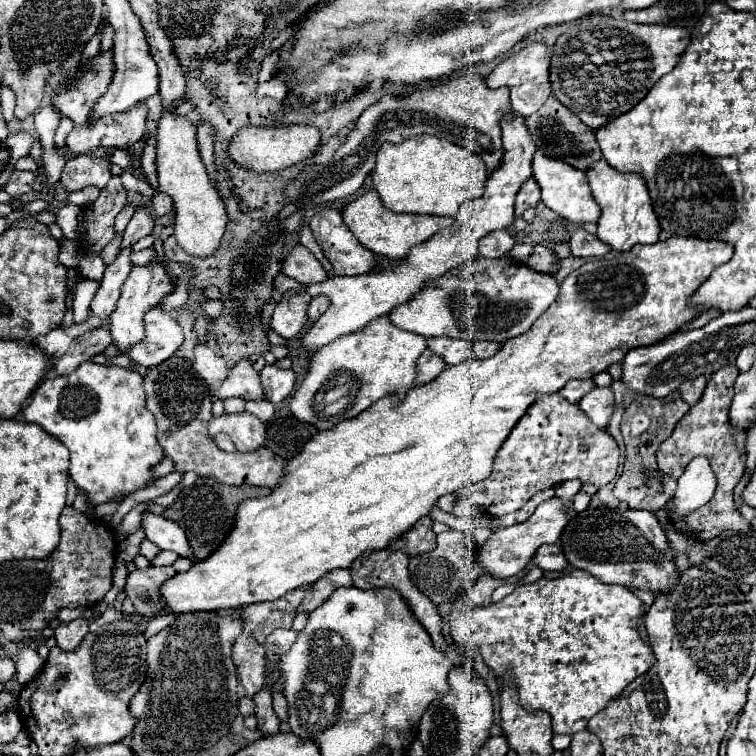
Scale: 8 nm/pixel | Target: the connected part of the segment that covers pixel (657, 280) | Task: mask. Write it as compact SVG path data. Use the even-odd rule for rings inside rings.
M671 237L667 241L657 241L653 245L635 245L631 251L619 253L617 257L607 257L607 259L597 259L597 261L589 261L585 265L581 265L579 269L575 269L563 283L561 283L561 291L557 301L531 325L529 333L523 333L521 337L515 337L513 341L507 341L493 357L489 359L467 359L459 365L453 367L445 367L441 371L439 377L435 377L433 381L425 383L425 385L413 385L405 397L393 397L387 395L383 399L379 399L377 403L373 403L369 409L365 409L363 413L359 413L353 419L341 421L339 425L325 429L325 431L317 431L307 443L305 447L285 463L281 481L277 487L271 489L271 493L267 497L255 497L255 499L245 499L239 503L237 513L235 513L235 523L233 529L229 531L229 535L223 539L223 543L203 561L197 561L191 565L189 571L185 573L177 573L171 579L167 579L161 585L161 601L165 605L165 609L169 609L169 613L173 615L181 615L181 613L189 613L189 611L219 611L219 609L237 609L243 605L251 605L251 603L261 603L261 601L275 601L279 597L283 597L287 591L293 591L297 587L305 587L315 583L319 577L323 577L327 571L331 569L339 569L339 567L351 567L351 561L355 561L359 555L373 551L373 549L383 549L389 545L389 541L393 537L397 537L397 533L403 533L405 529L413 527L423 515L427 515L431 511L431 507L435 505L435 501L441 495L447 493L455 493L457 489L483 481L485 477L489 477L491 467L493 467L493 457L497 453L497 449L501 447L501 443L505 441L505 437L511 433L511 429L515 427L515 423L523 417L523 413L529 409L529 405L533 405L539 397L543 395L551 395L557 393L565 381L569 379L587 379L593 377L599 371L605 371L611 363L619 363L621 357L635 347L645 347L645 345L653 345L661 339L665 339L667 335L671 335L675 329L679 329L683 323L691 321L697 315L697 309L689 309L687 305L687 297L723 263L727 263L733 255L731 245L725 243L717 243L717 241L697 241L693 237Z

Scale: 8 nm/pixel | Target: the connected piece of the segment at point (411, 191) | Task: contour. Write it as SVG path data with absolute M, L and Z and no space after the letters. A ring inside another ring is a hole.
M415 135L401 143L383 143L377 151L371 177L387 209L449 217L453 217L465 201L479 197L487 181L485 163L475 153L435 135Z

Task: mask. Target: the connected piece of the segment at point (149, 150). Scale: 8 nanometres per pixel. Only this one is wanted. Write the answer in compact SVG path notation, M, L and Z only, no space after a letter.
M149 137L145 143L145 149L143 149L143 155L141 155L141 167L149 177L149 185L157 189L157 179L153 177L153 161L155 161L155 139Z

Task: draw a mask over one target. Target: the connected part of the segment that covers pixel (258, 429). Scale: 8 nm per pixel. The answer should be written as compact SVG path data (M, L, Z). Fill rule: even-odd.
M225 413L213 417L209 421L209 435L211 429L217 433L227 433L235 443L237 451L253 451L263 447L265 443L265 425L253 413Z

